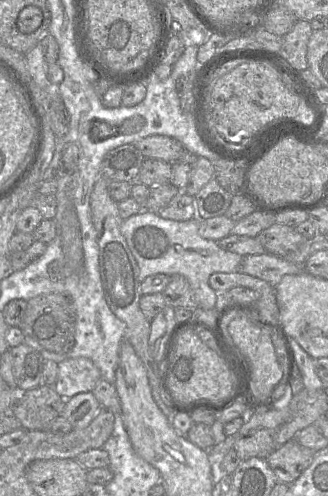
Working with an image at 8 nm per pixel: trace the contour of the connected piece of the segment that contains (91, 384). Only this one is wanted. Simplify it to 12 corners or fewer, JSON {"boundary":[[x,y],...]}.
{"boundary":[[88,358],[58,363],[55,391],[64,399],[92,392],[102,379]]}

